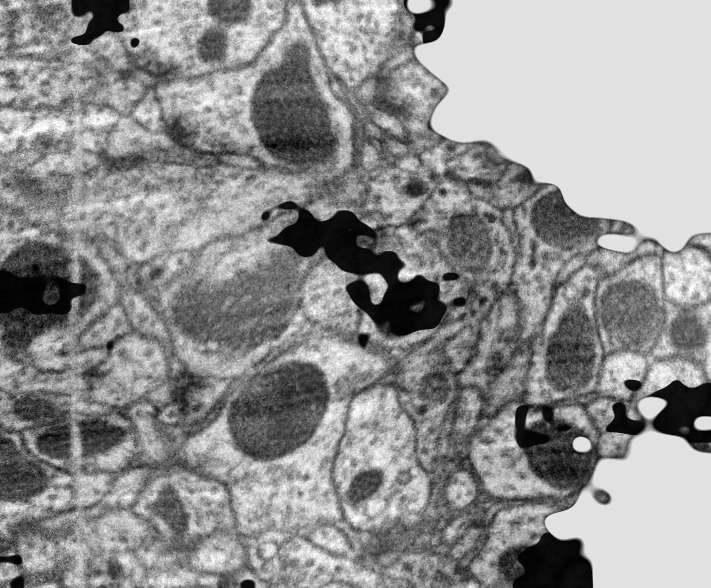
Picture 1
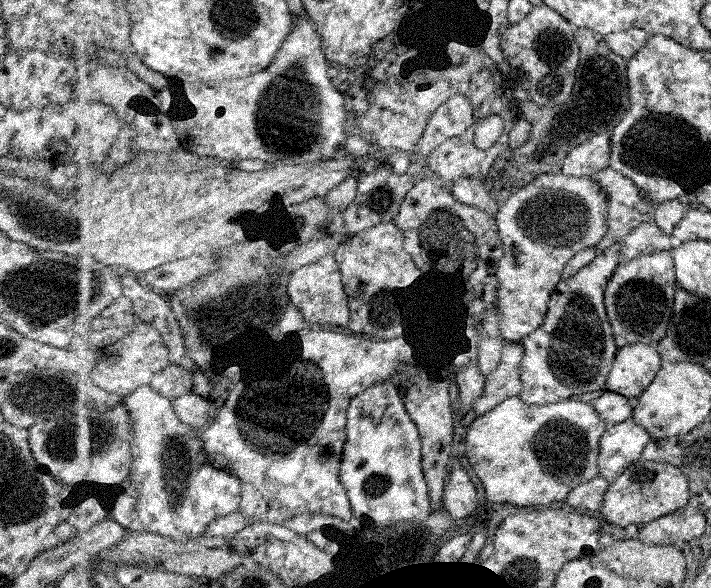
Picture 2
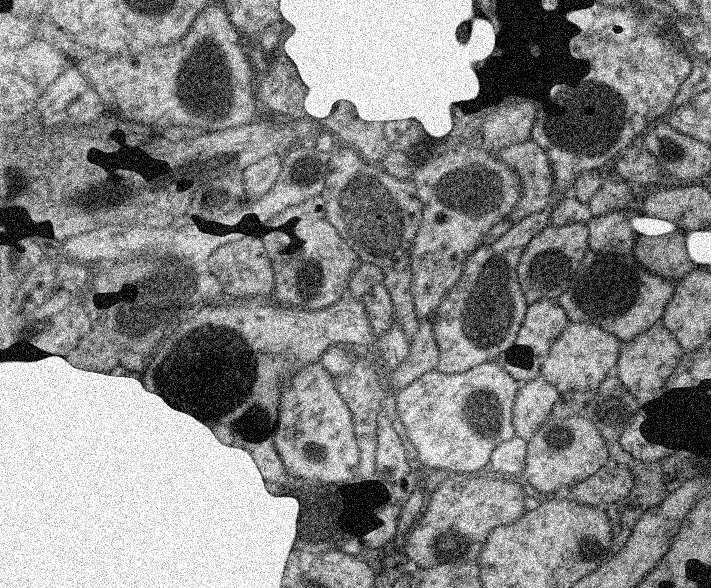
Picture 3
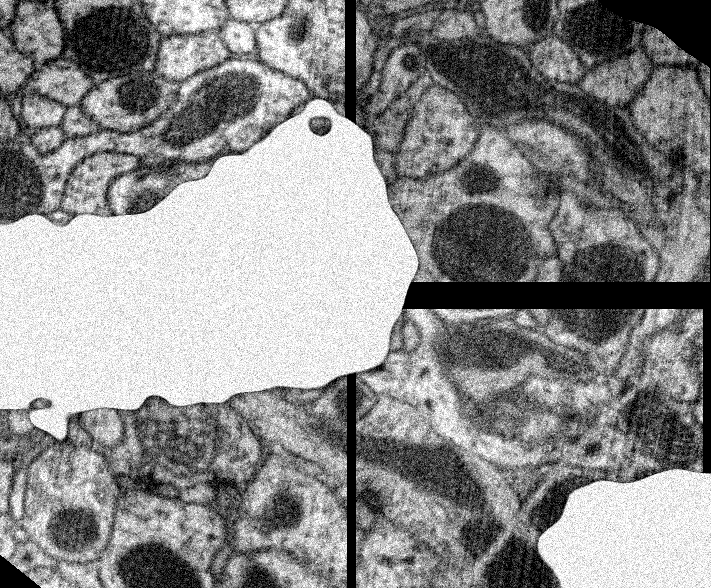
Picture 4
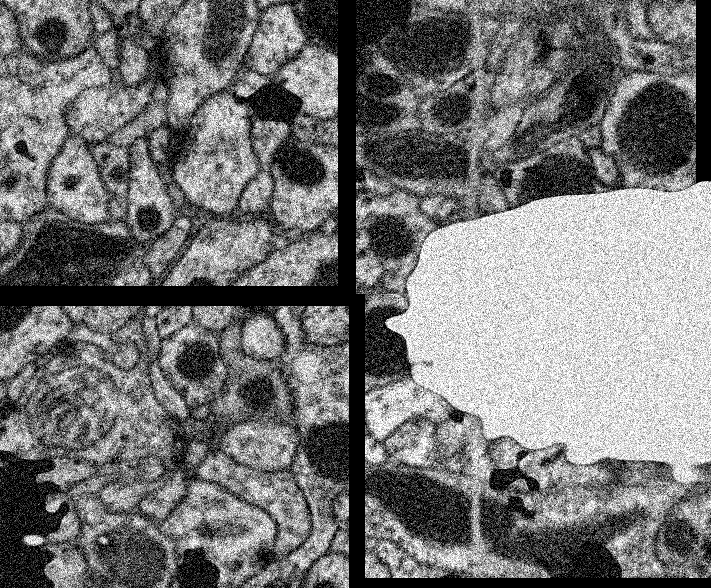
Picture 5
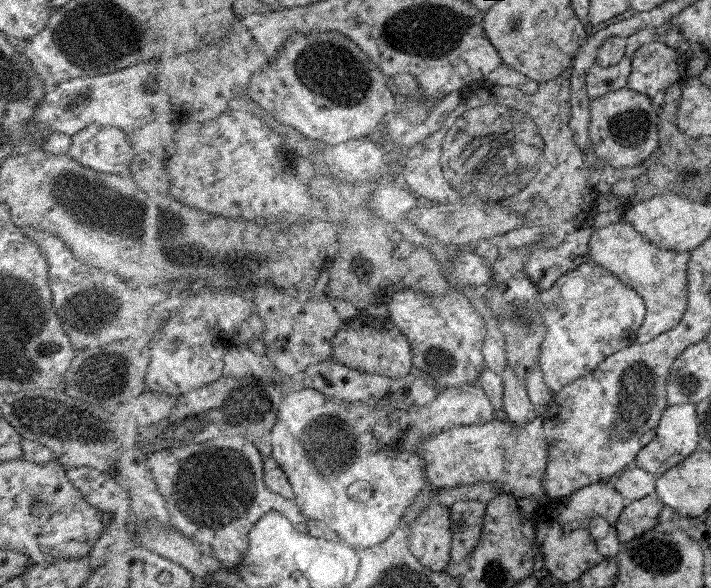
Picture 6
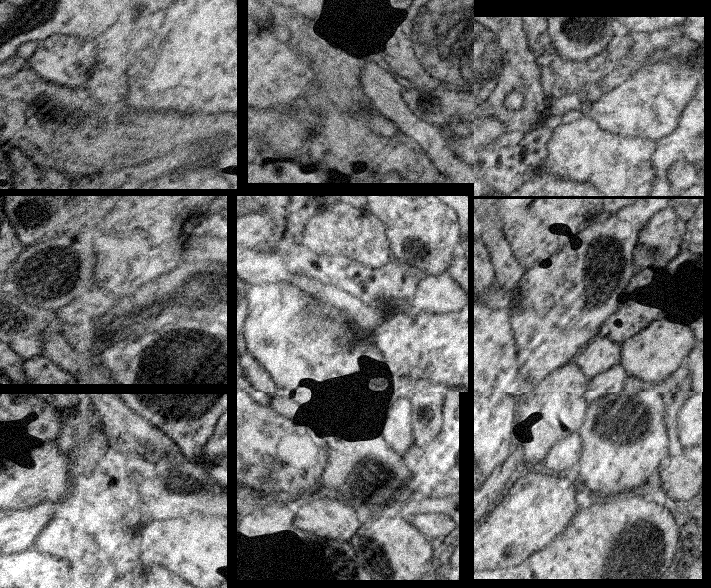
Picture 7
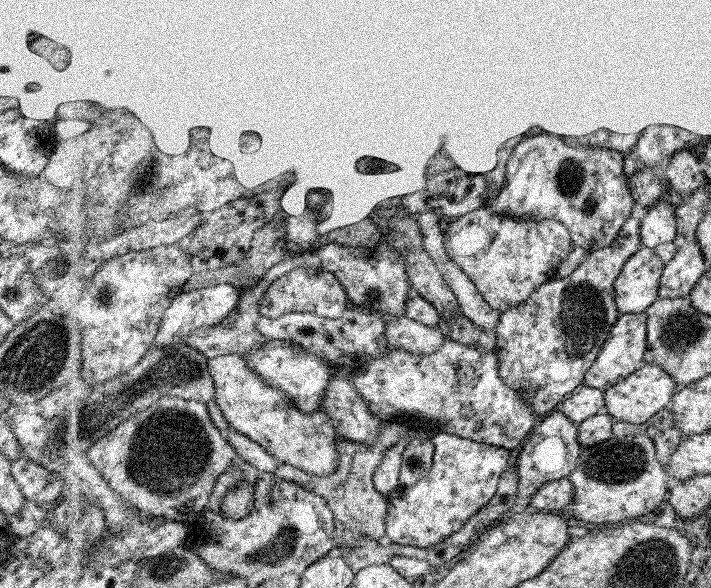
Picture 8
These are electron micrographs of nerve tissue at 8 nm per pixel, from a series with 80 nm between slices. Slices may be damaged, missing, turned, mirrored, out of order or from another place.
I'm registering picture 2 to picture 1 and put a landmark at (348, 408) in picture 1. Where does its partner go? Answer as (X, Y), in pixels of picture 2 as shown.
(348, 405)

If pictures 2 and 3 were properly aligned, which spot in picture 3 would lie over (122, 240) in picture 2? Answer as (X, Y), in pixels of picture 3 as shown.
(40, 204)

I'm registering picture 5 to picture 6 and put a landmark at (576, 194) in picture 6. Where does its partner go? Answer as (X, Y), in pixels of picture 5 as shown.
(163, 430)

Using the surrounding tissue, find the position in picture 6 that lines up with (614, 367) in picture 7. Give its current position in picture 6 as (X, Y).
(647, 496)

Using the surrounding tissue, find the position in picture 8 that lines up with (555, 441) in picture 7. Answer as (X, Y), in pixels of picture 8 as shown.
(547, 484)

